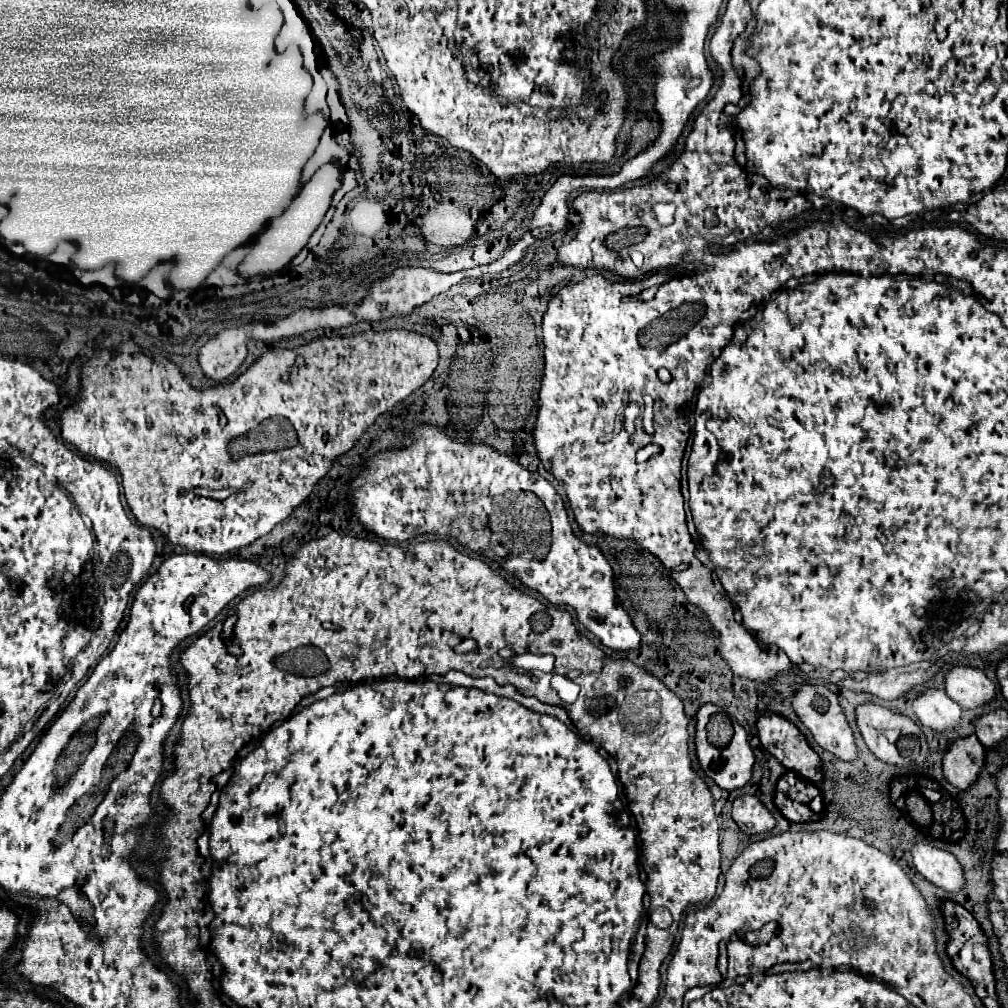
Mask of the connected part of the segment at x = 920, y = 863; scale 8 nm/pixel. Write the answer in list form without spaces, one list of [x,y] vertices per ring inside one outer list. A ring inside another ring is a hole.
[[[915,842],[911,846],[911,854],[913,854],[913,866],[929,882],[933,882],[935,886],[939,886],[947,892],[961,890],[961,886],[965,882],[963,870],[951,852],[937,848],[929,842]]]

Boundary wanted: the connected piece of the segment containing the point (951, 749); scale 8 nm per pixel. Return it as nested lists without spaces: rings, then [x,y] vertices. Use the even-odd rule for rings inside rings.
[[[975,734],[967,738],[957,738],[947,746],[943,754],[943,774],[953,786],[965,790],[975,782],[983,766],[983,758],[985,748]]]

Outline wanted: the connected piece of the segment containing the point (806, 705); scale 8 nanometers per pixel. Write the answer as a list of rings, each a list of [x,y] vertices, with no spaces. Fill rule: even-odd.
[[[801,684],[799,690],[795,690],[793,694],[793,710],[799,716],[799,720],[811,730],[815,742],[825,748],[827,752],[835,754],[837,758],[849,762],[853,758],[857,758],[857,746],[853,740],[853,732],[847,724],[847,718],[841,710],[841,704],[837,700],[837,694],[831,692],[827,686],[819,686],[819,684]]]

